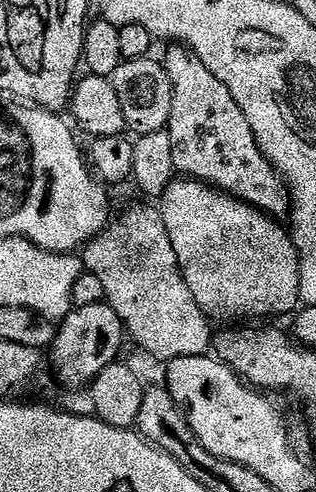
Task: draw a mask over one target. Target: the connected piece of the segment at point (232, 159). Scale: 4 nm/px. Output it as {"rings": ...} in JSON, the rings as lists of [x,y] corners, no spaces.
{"rings":[[[183,45],[169,48],[162,56],[166,77],[170,77],[172,86],[172,108],[166,129],[174,148],[177,172],[208,183],[268,215],[287,216],[292,210],[288,185],[262,153],[254,129],[250,129],[250,121],[246,121],[242,109],[238,109],[238,101],[234,101],[230,89],[226,89],[226,85],[202,65],[193,51]]]}

